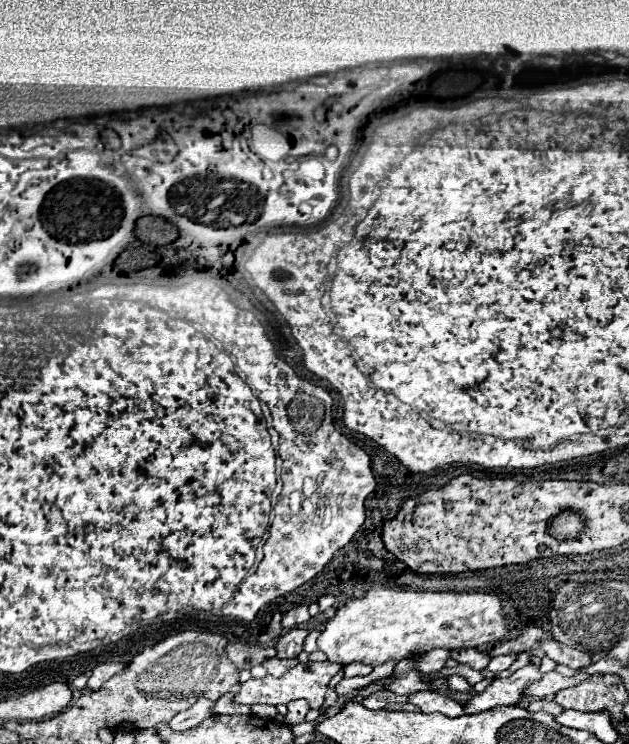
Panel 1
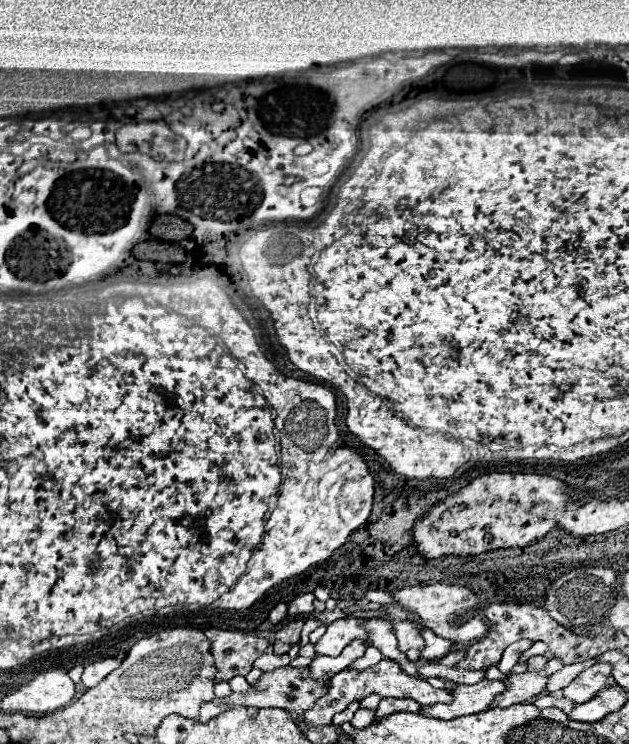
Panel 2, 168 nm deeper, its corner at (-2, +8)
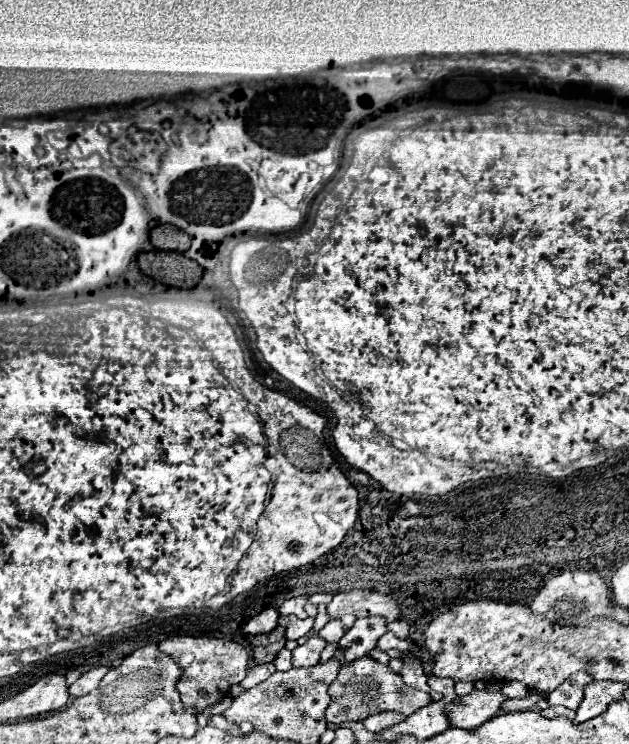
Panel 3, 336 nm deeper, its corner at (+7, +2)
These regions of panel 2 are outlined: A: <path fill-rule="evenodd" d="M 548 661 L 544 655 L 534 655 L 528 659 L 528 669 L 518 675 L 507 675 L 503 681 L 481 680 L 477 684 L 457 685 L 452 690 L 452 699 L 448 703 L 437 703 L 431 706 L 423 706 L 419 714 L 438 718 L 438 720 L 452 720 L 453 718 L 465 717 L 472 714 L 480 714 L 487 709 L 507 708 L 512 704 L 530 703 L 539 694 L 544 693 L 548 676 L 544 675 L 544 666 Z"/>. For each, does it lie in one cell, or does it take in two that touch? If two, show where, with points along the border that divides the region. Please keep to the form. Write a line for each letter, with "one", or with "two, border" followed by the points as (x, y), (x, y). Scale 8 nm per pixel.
A: two, border (503, 681), (505, 688), (488, 704), (488, 708)

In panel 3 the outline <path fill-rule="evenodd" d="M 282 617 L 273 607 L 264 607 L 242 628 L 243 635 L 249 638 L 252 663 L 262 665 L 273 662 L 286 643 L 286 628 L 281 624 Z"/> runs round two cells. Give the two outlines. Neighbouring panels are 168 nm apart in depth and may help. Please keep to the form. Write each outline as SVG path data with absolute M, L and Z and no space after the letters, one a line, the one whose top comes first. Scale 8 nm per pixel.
M264 607L264 610L246 622L246 625L242 628L243 635L249 638L260 634L268 634L280 625L281 620L282 617L276 608Z
M281 623L268 634L249 637L252 647L252 663L262 665L273 662L276 659L276 655L284 648L286 640L286 628Z

